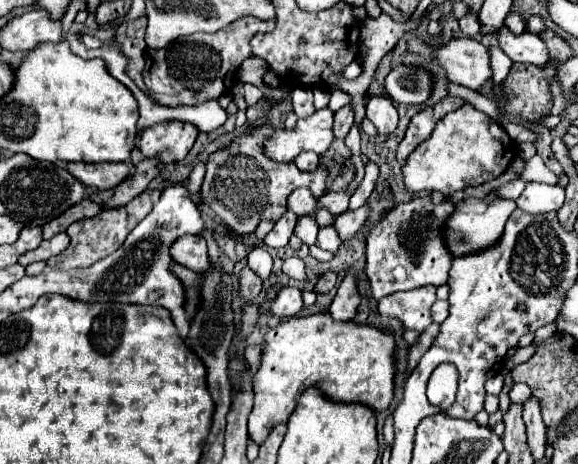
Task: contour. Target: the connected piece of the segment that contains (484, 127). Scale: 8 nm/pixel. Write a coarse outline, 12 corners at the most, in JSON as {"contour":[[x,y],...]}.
{"contour":[[472,104],[440,118],[402,166],[408,192],[498,178],[516,146]]}

